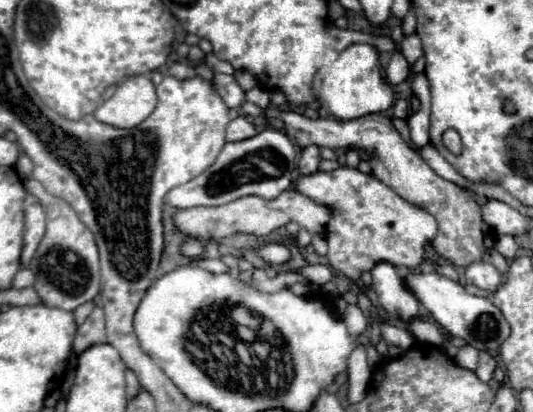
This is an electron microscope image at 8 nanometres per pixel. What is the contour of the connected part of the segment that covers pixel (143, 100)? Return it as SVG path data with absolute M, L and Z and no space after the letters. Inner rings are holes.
M134 75L116 87L116 93L104 101L94 117L112 127L136 127L156 107L156 91L146 75Z

